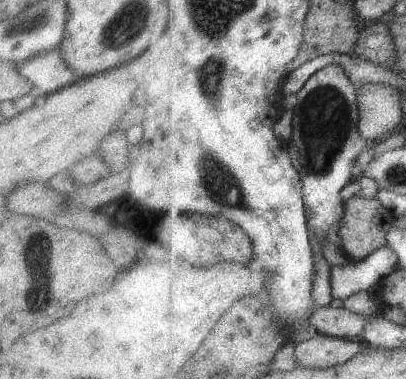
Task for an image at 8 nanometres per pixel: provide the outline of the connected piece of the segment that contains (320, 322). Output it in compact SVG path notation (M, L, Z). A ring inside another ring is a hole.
M317 305L313 315L311 315L310 323L315 331L322 334L355 340L362 337L367 320L366 316L343 307L332 308Z

